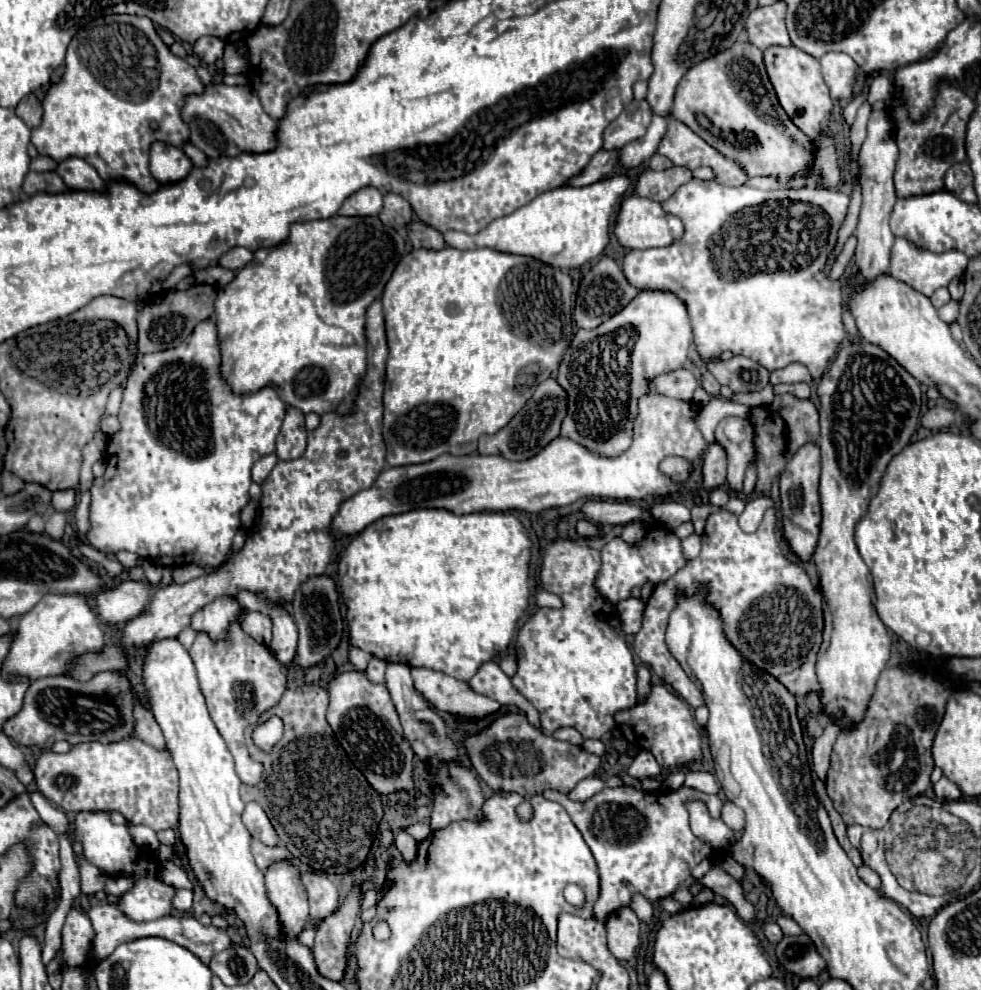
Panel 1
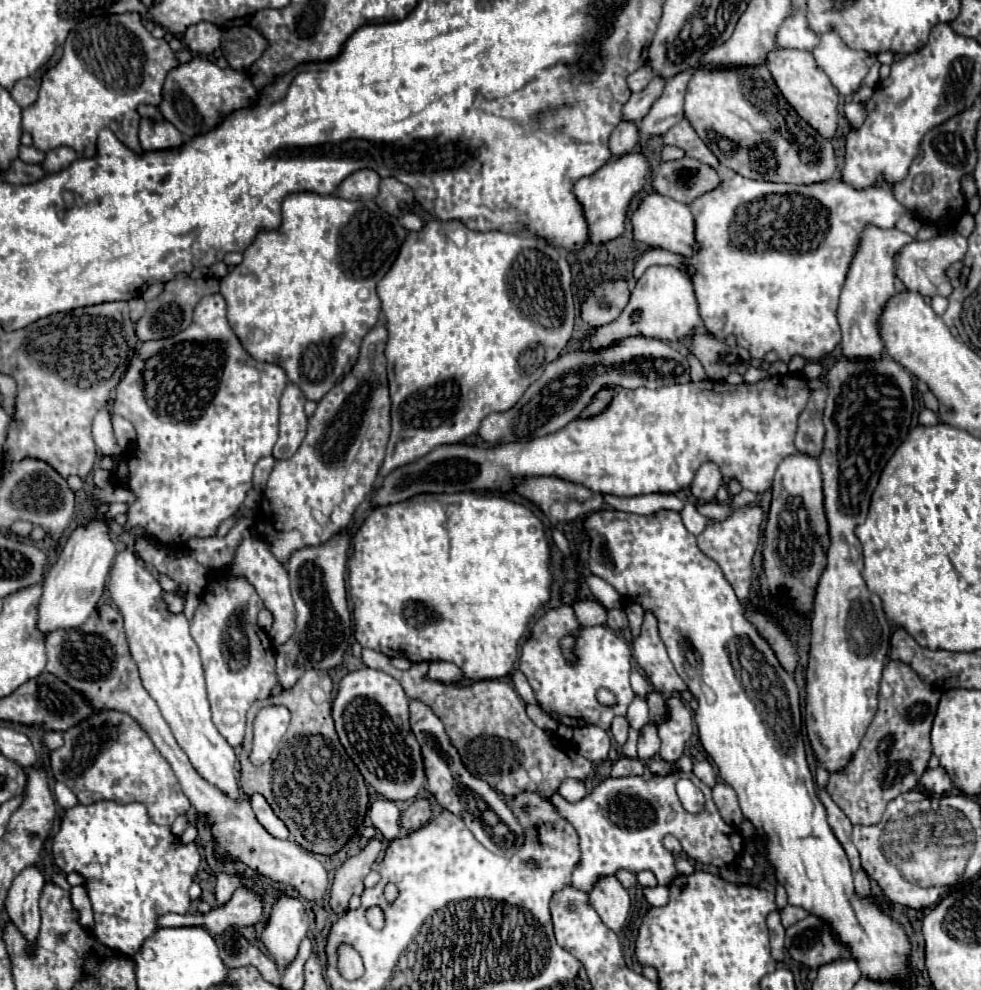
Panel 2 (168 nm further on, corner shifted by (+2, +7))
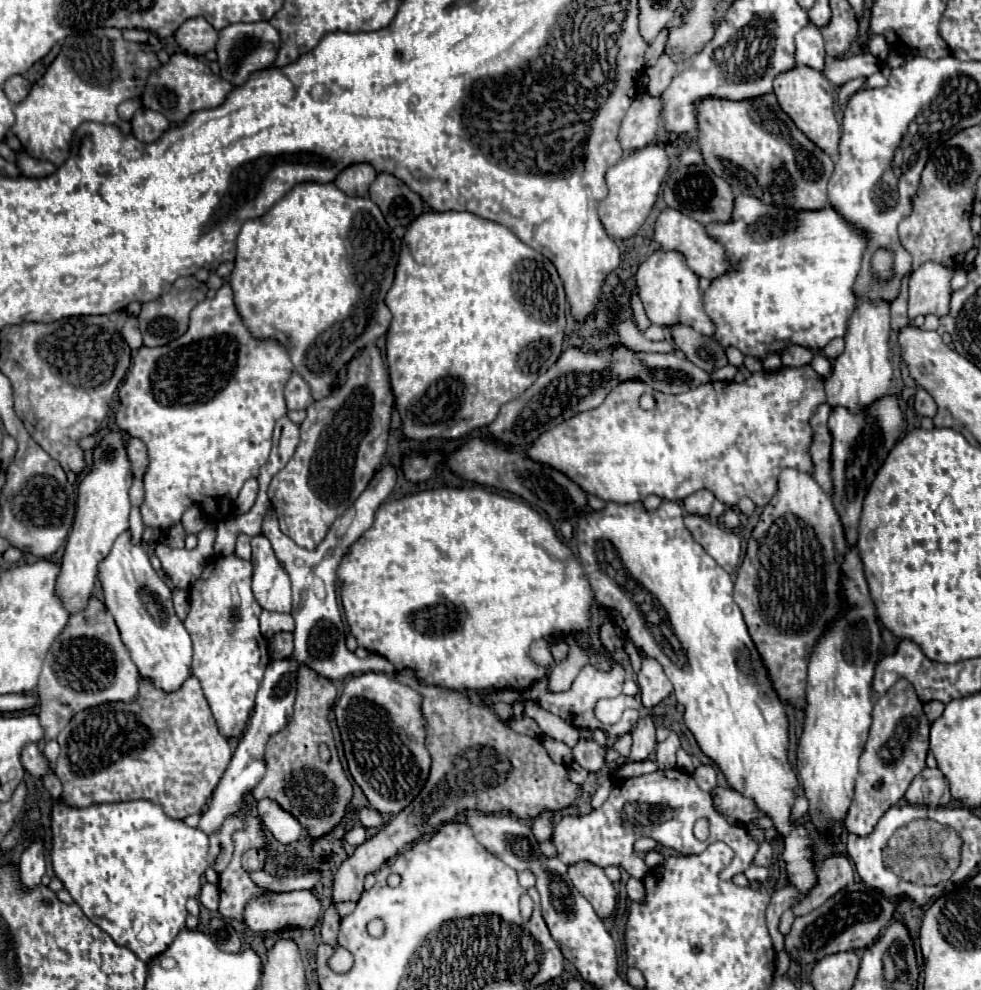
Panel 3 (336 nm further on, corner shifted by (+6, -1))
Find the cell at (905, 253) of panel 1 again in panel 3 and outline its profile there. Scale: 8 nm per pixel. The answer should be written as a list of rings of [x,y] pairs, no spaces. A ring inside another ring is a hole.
[[[923,263],[919,269],[915,269],[909,277],[909,319],[913,321],[917,315],[939,315],[943,317],[949,311],[949,297],[951,287],[949,281],[953,277],[953,269],[941,265],[941,263]]]

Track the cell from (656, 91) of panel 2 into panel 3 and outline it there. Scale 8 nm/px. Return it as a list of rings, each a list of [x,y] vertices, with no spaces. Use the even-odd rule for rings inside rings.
[[[661,55],[657,59],[657,63],[653,67],[647,67],[647,77],[649,77],[649,85],[647,85],[647,95],[651,97],[659,97],[663,93],[663,89],[669,85],[669,81],[673,79],[673,75],[677,73],[677,65],[673,65],[673,61],[669,61],[669,57]]]

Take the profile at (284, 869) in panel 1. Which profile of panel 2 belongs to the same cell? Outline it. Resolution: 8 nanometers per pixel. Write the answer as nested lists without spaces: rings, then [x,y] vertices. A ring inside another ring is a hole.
[[[281,895],[261,935],[265,951],[275,959],[279,969],[285,969],[293,963],[299,943],[307,937],[307,927],[309,919],[303,903],[295,897]]]

